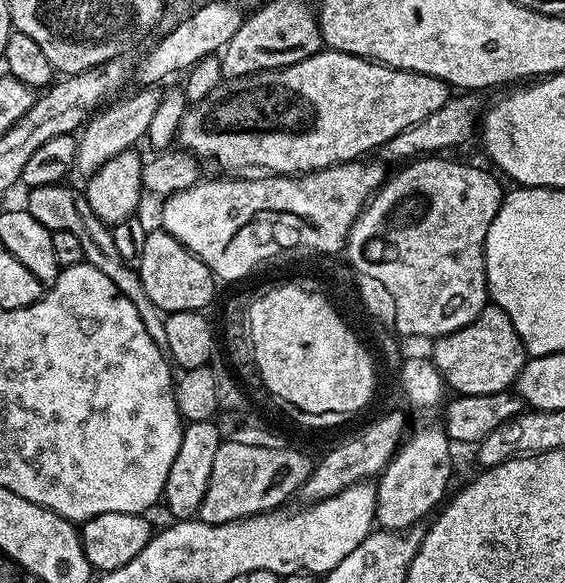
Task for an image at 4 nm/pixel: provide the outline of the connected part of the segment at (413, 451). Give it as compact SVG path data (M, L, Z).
M440 423L425 424L414 432L412 429L406 435L397 453L389 459L388 466L375 480L377 486L375 524L378 529L387 532L403 532L420 525L421 519L429 511L432 513L446 499L450 491L449 475L453 472L452 450L454 451L449 436Z

